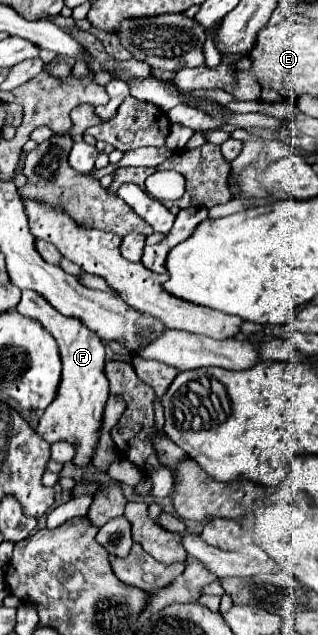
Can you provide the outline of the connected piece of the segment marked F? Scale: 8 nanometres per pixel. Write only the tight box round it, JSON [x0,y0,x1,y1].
[16,289,108,465]

